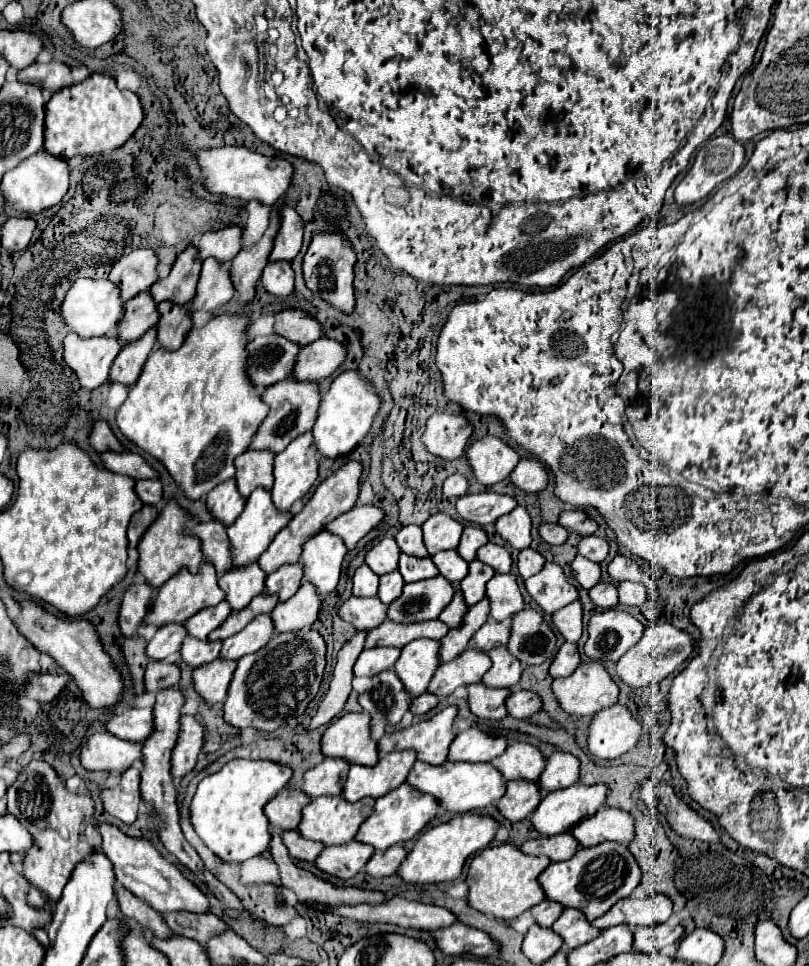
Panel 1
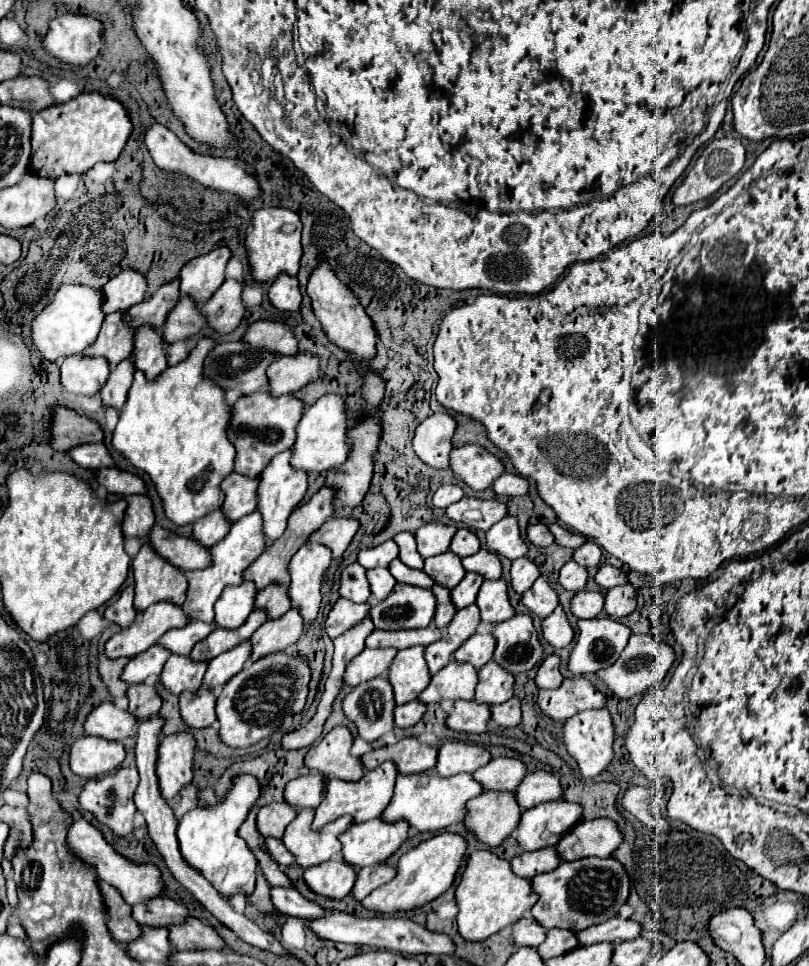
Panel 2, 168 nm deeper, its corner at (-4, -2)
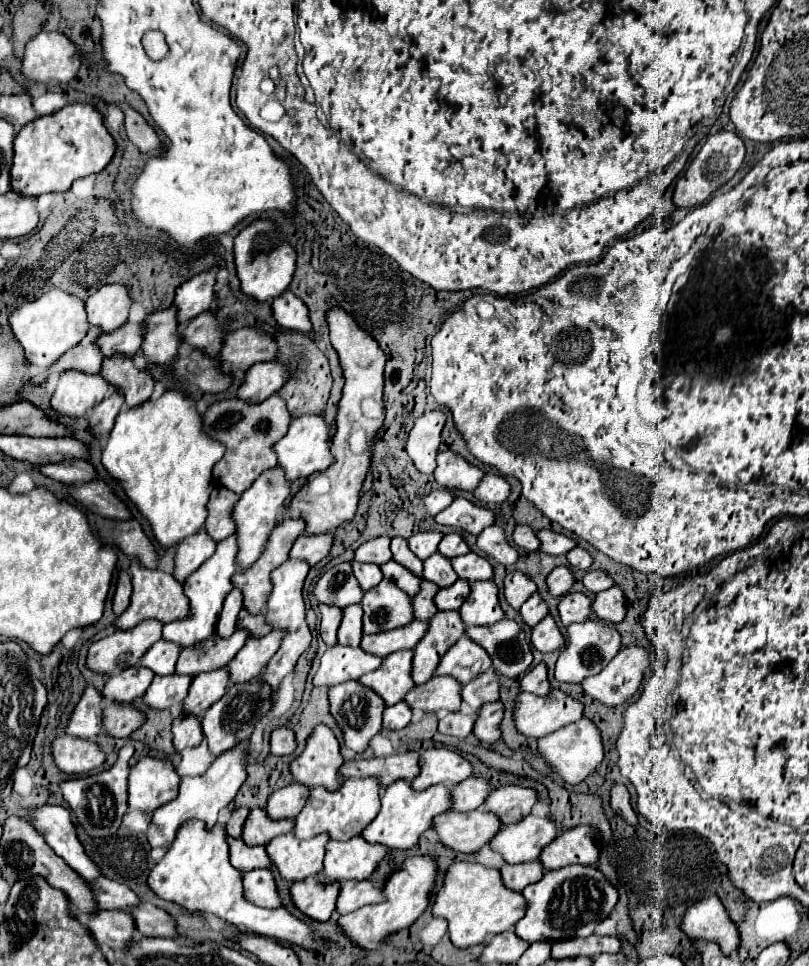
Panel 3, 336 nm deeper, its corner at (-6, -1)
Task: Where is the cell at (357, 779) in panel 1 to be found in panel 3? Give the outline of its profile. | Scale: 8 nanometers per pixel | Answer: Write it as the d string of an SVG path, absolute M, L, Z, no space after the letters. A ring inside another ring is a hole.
M364 777L364 779L346 779L344 785L338 791L328 791L324 787L310 789L310 799L306 807L296 817L294 835L300 839L310 839L318 833L328 831L332 839L350 839L356 837L372 823L380 809L380 781L376 777Z

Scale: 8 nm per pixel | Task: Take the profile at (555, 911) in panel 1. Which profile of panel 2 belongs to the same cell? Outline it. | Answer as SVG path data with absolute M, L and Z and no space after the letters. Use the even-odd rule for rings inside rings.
M524 918L524 920L518 920L516 924L512 924L512 942L518 948L522 948L522 946L536 948L542 944L544 936L546 936L546 930L540 924L536 924L532 918L528 918L528 920Z

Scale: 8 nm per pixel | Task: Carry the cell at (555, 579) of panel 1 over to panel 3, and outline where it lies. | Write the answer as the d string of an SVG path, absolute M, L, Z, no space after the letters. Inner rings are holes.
M534 591L534 593L524 601L524 605L520 607L520 613L522 613L524 621L526 621L530 627L534 627L540 619L544 619L544 615L548 615L548 605L546 605L546 601L540 597L540 593Z

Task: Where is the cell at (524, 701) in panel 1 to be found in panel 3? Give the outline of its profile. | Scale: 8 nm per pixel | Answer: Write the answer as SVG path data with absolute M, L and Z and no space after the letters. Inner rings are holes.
M494 701L494 703L484 705L480 709L480 713L478 713L474 735L480 741L484 741L484 743L498 741L502 737L502 731L500 731L502 717L504 717L504 705L502 705L502 701Z

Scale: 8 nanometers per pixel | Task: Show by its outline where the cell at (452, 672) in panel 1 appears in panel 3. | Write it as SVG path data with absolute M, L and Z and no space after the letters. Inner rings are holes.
M434 675L430 681L414 687L404 701L412 709L422 709L422 711L458 711L462 705L460 697L462 685L448 677L448 675Z

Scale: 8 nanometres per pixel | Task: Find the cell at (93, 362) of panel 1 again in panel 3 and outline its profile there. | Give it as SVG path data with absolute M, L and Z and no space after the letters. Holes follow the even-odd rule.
M64 371L50 405L70 417L84 417L88 409L98 405L108 393L108 381L102 375L88 375L82 371Z

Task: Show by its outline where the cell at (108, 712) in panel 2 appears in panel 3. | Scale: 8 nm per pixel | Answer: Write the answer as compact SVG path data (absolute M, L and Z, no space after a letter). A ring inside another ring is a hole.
M86 687L80 703L76 705L66 733L74 737L96 737L104 731L104 719L102 719L102 695L96 687Z

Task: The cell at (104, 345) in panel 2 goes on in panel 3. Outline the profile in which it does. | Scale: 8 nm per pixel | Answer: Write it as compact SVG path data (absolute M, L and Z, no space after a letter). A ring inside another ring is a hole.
M92 327L88 331L88 335L72 351L64 353L64 357L58 359L46 373L32 377L32 383L40 385L50 373L62 373L62 371L68 371L68 369L78 369L78 371L84 371L84 373L100 373L104 355L98 349L98 345L94 343L100 333L102 333L100 327Z

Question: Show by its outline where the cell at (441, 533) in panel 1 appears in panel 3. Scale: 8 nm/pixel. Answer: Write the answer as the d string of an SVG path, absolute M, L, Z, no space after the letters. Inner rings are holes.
M424 531L424 533L416 533L408 539L410 543L410 549L412 553L418 557L418 559L428 559L430 555L434 555L438 551L438 543L442 541L442 533L438 531Z

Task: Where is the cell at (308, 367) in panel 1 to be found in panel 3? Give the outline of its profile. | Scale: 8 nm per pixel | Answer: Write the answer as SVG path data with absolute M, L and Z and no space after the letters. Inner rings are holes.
M280 361L256 363L246 371L242 387L238 389L240 399L248 399L252 403L260 403L270 395L278 393L282 385L288 381L288 367Z

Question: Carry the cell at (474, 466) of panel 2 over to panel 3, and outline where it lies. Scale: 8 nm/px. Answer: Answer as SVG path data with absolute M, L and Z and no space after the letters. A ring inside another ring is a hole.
M444 451L438 455L438 467L434 471L434 477L440 485L444 485L448 489L474 491L480 485L484 471L478 469L476 465L468 463L464 457L460 457L452 451Z

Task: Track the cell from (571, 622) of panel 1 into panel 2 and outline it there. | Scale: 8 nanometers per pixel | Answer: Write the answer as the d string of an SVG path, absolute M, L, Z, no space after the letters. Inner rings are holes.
M558 606L548 618L544 618L544 620L540 622L540 626L542 626L542 636L544 636L544 640L546 640L550 646L554 646L554 648L564 648L564 646L568 646L568 644L572 642L572 638L574 638L574 630L572 630L572 626L568 624L562 606Z

